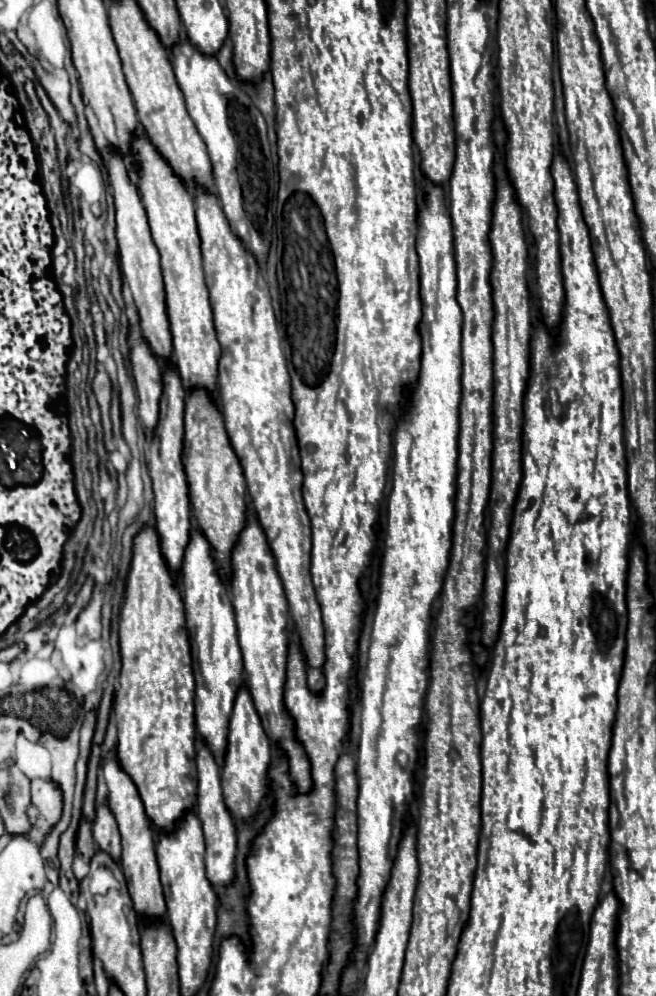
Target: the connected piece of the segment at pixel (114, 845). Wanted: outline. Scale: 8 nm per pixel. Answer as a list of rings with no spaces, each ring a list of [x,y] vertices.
[[[97,806],[97,820],[93,824],[93,838],[101,852],[109,854],[115,862],[121,860],[121,838],[119,828],[115,824],[115,816],[111,814],[109,806]]]

